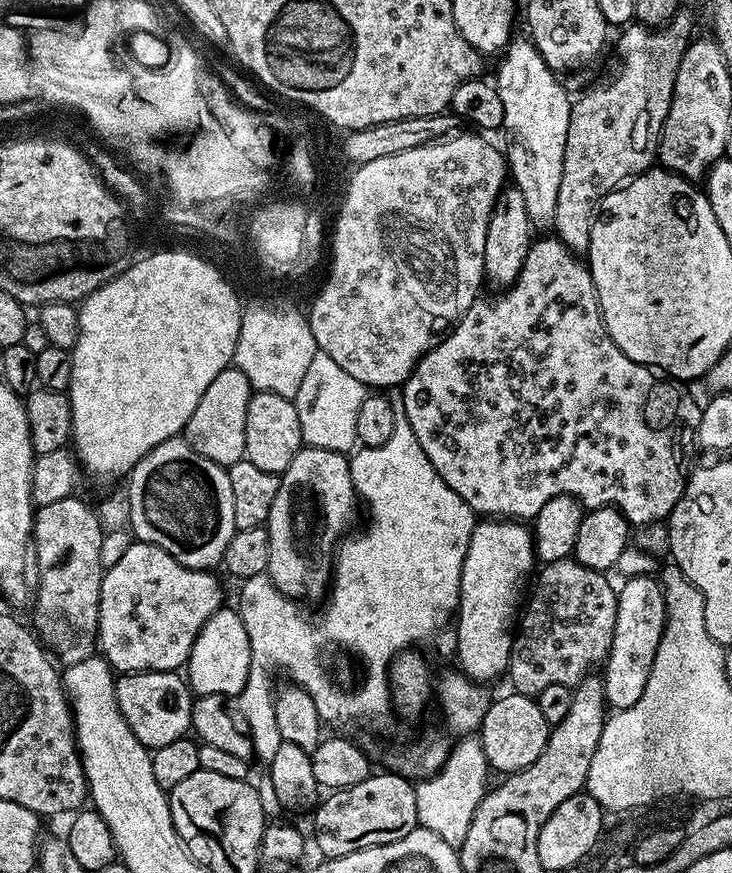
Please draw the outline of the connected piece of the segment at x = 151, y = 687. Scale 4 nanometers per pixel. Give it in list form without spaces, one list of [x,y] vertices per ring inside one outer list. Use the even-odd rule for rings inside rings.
[[[179,671],[126,672],[116,682],[118,710],[122,710],[122,718],[128,723],[130,730],[134,730],[134,738],[138,738],[138,742],[142,742],[149,750],[167,746],[169,742],[178,742],[189,735],[192,727],[193,699],[194,693],[187,679]]]

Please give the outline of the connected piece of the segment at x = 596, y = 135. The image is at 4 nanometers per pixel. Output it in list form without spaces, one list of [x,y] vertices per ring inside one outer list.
[[[677,10],[668,23],[659,26],[639,22],[627,25],[616,40],[617,68],[572,101],[570,126],[566,130],[566,154],[562,154],[562,183],[558,186],[557,212],[554,213],[554,235],[571,252],[587,253],[592,221],[596,218],[600,199],[657,163],[660,131],[664,129],[666,114],[670,110],[678,66],[693,35],[692,16],[684,11]]]

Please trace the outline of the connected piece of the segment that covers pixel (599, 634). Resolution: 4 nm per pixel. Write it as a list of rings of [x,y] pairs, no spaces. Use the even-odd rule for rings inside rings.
[[[574,558],[550,562],[535,573],[512,638],[512,653],[506,673],[506,680],[512,683],[512,692],[521,692],[523,696],[534,698],[551,684],[572,688],[595,669],[592,668],[595,664],[596,667],[603,665],[612,645],[614,622],[618,614],[618,592],[614,584],[612,588],[608,578],[603,572],[595,572],[582,566]]]

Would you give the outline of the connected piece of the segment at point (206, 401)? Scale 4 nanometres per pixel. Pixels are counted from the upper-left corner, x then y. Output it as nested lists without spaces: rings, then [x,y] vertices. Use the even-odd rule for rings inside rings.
[[[229,366],[206,386],[206,394],[202,394],[202,402],[194,406],[194,414],[190,414],[190,422],[186,422],[182,438],[202,458],[210,458],[210,462],[220,464],[228,469],[234,462],[244,459],[246,450],[246,406],[250,402],[253,389],[246,374],[235,366]]]

